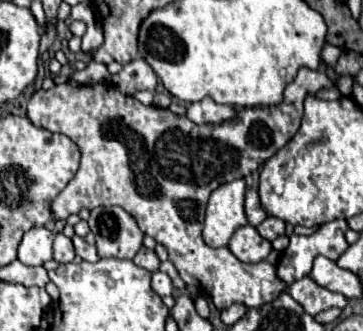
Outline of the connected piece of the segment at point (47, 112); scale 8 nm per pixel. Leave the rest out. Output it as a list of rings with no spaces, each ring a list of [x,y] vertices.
[[[301,69],[297,77],[287,85],[285,99],[281,105],[273,107],[243,107],[239,109],[237,117],[219,125],[195,125],[187,117],[179,117],[171,113],[169,109],[159,107],[147,107],[139,103],[135,97],[125,97],[119,93],[113,85],[97,83],[97,85],[57,85],[49,91],[39,89],[33,93],[27,115],[29,119],[43,129],[49,129],[53,133],[61,133],[69,137],[81,151],[81,167],[75,173],[75,177],[67,183],[67,187],[55,197],[51,209],[57,219],[67,219],[71,213],[79,213],[79,209],[87,207],[99,207],[99,205],[119,205],[123,207],[139,225],[139,229],[153,237],[157,243],[165,245],[169,259],[179,271],[179,277],[187,285],[195,285],[197,289],[205,291],[217,309],[225,309],[233,303],[243,303],[247,307],[261,307],[269,301],[273,301],[281,291],[287,291],[295,301],[303,305],[303,309],[309,315],[317,315],[331,307],[345,307],[347,299],[341,293],[333,293],[321,285],[317,285],[311,277],[303,277],[301,281],[295,281],[293,285],[283,285],[275,275],[275,265],[267,261],[259,263],[243,263],[239,261],[229,249],[213,249],[207,247],[201,229],[203,229],[203,217],[205,207],[211,191],[215,191],[219,185],[235,181],[239,177],[247,177],[253,171],[257,171],[263,161],[273,157],[295,133],[297,133],[303,116],[303,101],[307,95],[317,93],[325,87],[333,87],[333,81],[321,73],[311,69]]]

